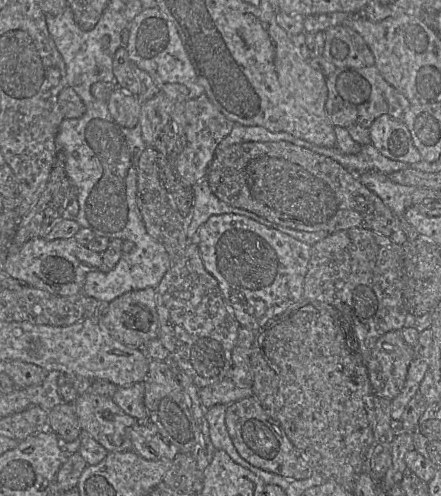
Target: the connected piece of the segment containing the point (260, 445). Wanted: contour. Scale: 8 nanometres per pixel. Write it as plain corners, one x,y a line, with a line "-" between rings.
254,396
227,405
225,423
236,450
253,466
297,480
309,478
315,471
290,442
281,425
267,414

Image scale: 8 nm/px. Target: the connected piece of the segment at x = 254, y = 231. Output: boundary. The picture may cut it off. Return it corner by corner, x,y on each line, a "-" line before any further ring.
239,214
212,215
198,230
196,243
205,269
217,280
225,304
241,327
253,332
303,298
311,246

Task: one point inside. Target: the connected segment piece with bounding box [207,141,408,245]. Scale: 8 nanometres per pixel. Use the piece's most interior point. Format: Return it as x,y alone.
290,185

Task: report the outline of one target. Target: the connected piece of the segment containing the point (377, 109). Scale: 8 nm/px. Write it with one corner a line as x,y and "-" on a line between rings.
338,67
326,77
327,99
326,114
334,126
347,128
358,125
369,129
372,122
381,115
400,120
411,105
408,99
390,85
380,74
377,67

